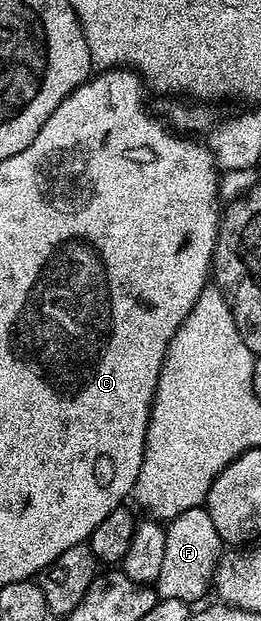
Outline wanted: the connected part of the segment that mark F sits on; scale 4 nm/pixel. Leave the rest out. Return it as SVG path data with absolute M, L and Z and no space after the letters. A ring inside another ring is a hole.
M203 506L185 510L185 514L177 514L177 518L166 525L166 529L165 558L161 562L161 574L157 581L158 599L180 599L187 605L194 605L194 600L199 600L206 592L212 591L215 567L219 565L225 543L218 536L217 529Z

